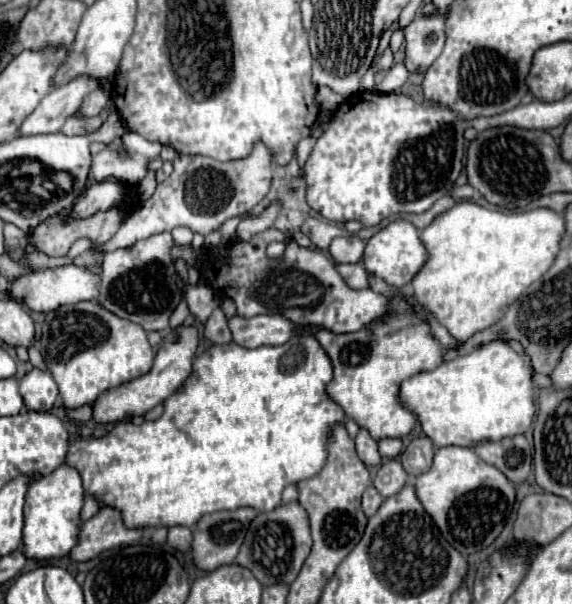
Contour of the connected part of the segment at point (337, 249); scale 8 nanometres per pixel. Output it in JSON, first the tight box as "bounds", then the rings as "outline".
{"bounds":[329,236,367,264],"outline":[[[347,236],[347,238],[335,238],[329,246],[329,252],[335,262],[357,264],[357,262],[363,262],[365,246],[367,246],[365,240],[361,240],[357,236]]]}

